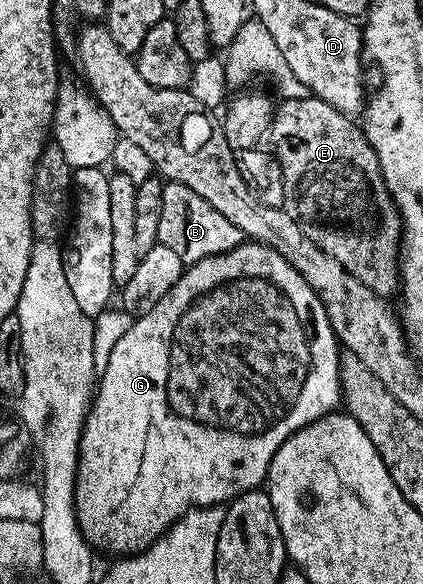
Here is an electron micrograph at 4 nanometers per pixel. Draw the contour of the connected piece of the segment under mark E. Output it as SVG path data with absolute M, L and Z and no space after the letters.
M313 96L300 99L282 98L269 119L268 138L274 141L272 154L278 163L278 167L282 169L282 191L286 197L290 215L302 225L304 236L308 236L308 240L312 240L312 244L316 244L321 250L328 252L328 256L332 256L332 260L340 260L340 264L344 264L344 268L348 268L348 272L352 272L352 276L356 276L356 280L360 280L360 284L372 288L372 292L376 292L379 296L397 295L400 290L402 217L398 207L394 204L394 197L391 196L384 184L384 176L380 172L380 160L376 160L376 152L372 148L372 144L368 144L361 125L351 115L340 112L335 106L319 98Z

